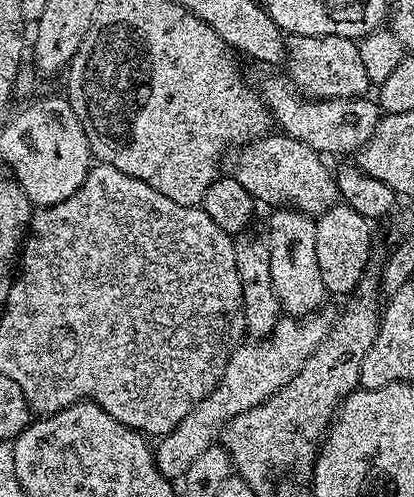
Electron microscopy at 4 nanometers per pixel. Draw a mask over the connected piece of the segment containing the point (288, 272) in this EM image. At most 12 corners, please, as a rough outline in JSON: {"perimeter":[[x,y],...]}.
{"perimeter":[[270,218],[272,288],[290,316],[328,298],[316,264],[315,219]]}

